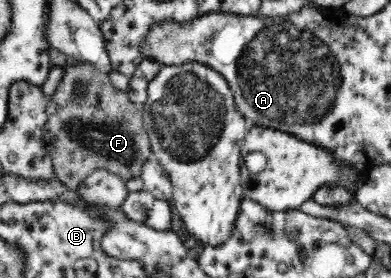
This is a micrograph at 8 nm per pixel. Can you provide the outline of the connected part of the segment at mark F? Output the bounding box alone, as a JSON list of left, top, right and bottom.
[43,62,152,191]

